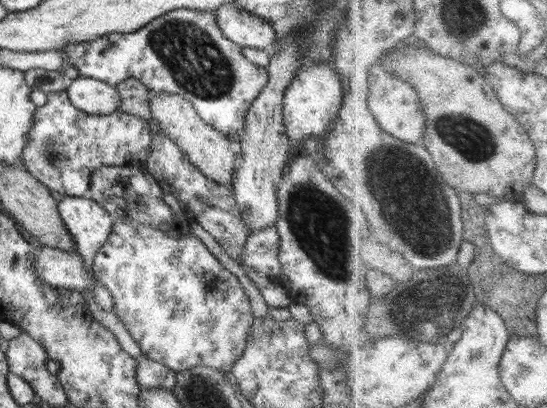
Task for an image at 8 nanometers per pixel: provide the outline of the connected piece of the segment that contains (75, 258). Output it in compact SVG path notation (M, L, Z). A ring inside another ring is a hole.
M43 246L33 259L33 268L43 283L51 288L76 290L78 293L93 288L91 292L99 308L111 310L115 306L108 290L92 272L85 270L83 259L77 251L64 252Z

